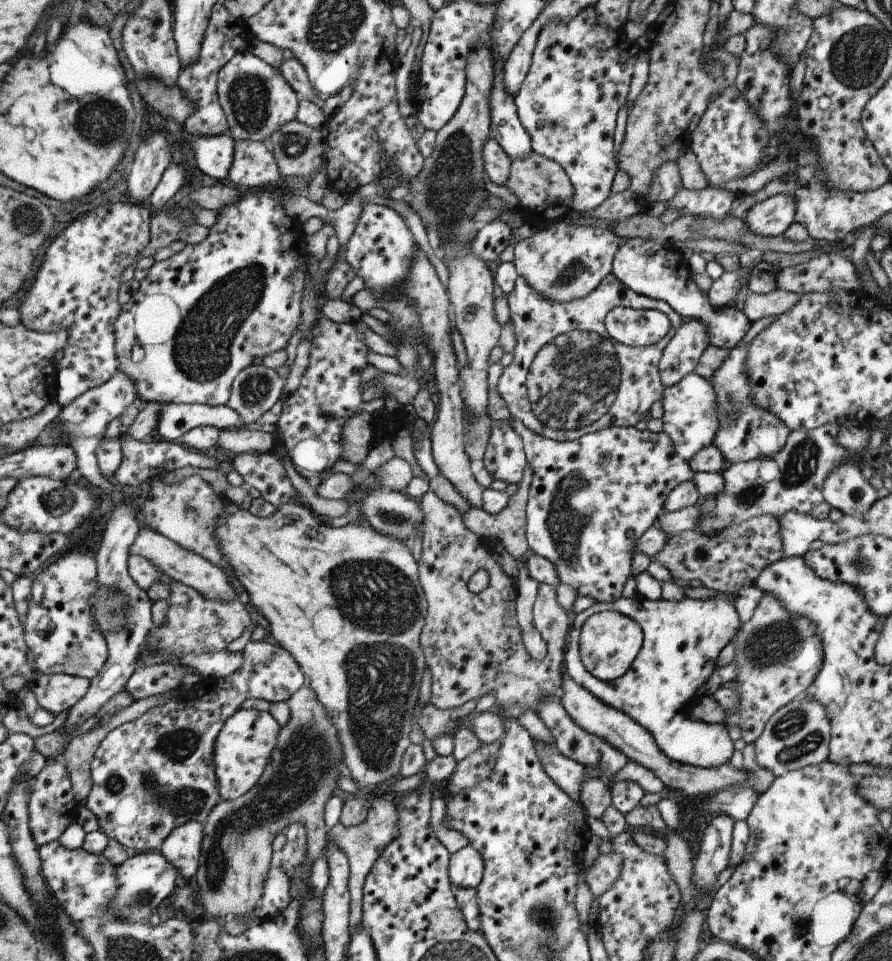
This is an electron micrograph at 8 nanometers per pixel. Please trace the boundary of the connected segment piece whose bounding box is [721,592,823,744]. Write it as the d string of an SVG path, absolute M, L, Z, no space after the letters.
M761 594L759 604L745 624L740 624L735 636L735 656L737 676L730 686L735 690L735 702L739 702L733 712L723 708L723 726L738 727L745 744L754 743L769 717L793 699L802 696L807 686L815 680L823 662L823 644L815 636L815 624L803 616L789 614L779 600Z

